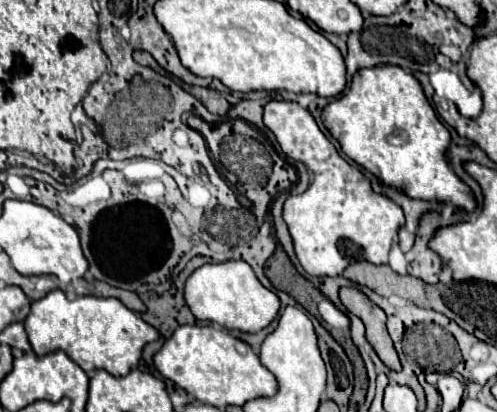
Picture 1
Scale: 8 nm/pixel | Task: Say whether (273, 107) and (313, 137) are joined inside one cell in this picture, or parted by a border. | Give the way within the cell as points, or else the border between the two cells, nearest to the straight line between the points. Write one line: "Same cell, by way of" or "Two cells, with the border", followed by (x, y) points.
Same cell, by way of (294, 124)

